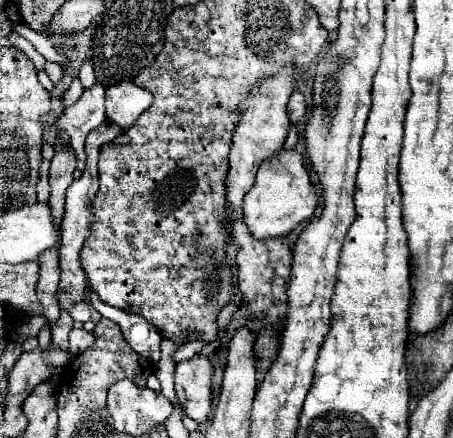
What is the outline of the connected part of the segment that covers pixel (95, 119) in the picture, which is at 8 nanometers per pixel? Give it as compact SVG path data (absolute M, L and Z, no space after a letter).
M94 84L92 88L84 90L84 94L78 98L76 104L68 106L62 116L52 124L46 142L53 145L57 133L64 130L70 134L70 144L78 158L86 160L84 152L84 140L90 130L98 128L106 120L104 112L104 86Z

